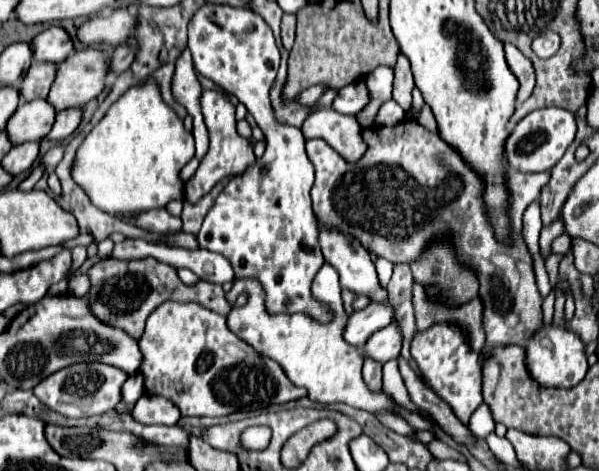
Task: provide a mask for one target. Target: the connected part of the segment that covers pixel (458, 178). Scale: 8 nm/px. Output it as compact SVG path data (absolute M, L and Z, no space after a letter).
M402 120L396 126L378 126L378 128L366 128L364 130L364 142L368 144L368 152L364 158L356 164L348 164L336 150L332 150L324 140L310 138L306 140L306 152L310 162L314 164L316 182L312 186L312 204L314 212L320 216L320 220L328 226L340 228L346 234L356 236L368 252L374 252L376 256L382 256L390 260L392 264L412 264L422 258L426 246L438 236L448 234L450 242L456 248L456 260L470 268L478 278L478 296L482 300L482 326L486 332L486 346L480 352L480 361L486 358L486 354L498 346L508 344L522 344L526 332L530 328L538 328L542 322L542 296L536 288L534 272L532 272L532 258L528 254L528 248L522 240L522 214L528 208L530 202L538 200L540 188L548 182L548 172L540 174L524 174L510 170L508 174L508 188L512 188L512 246L496 244L492 226L488 224L488 218L484 216L484 204L480 204L480 176L476 176L462 160L436 136L434 132L428 132L416 120Z

